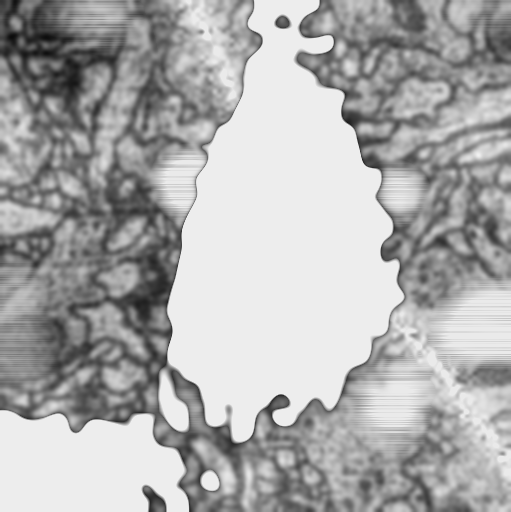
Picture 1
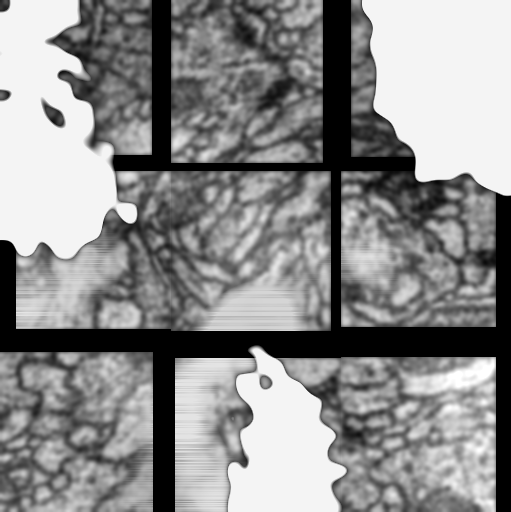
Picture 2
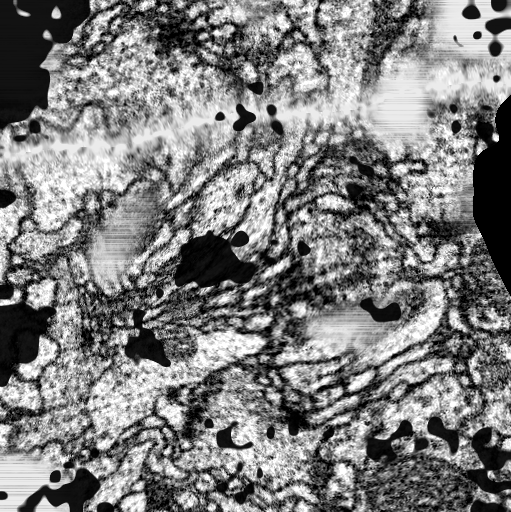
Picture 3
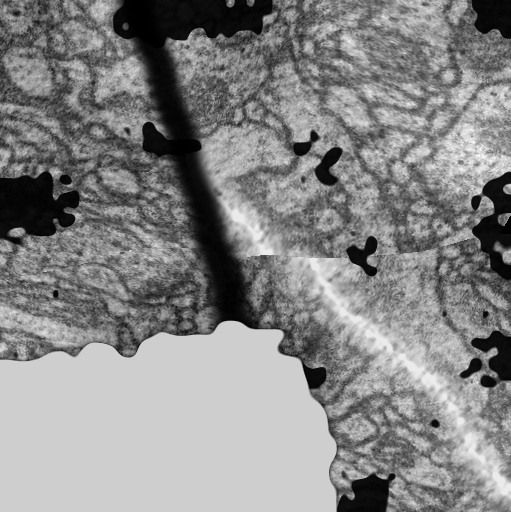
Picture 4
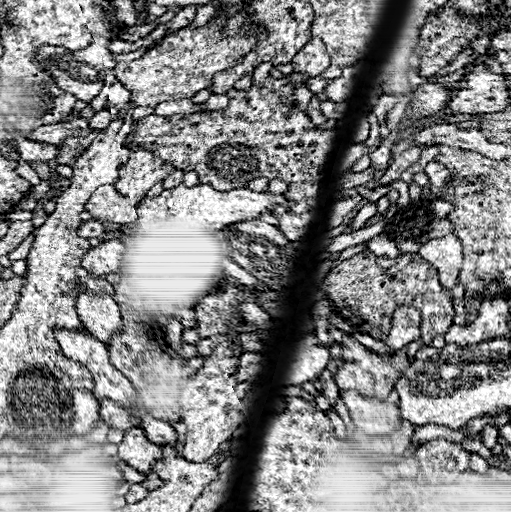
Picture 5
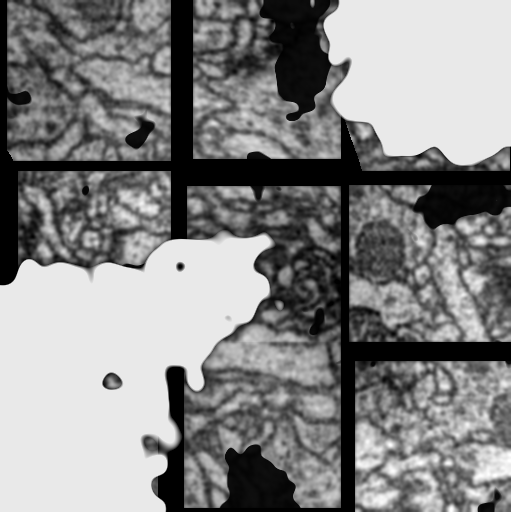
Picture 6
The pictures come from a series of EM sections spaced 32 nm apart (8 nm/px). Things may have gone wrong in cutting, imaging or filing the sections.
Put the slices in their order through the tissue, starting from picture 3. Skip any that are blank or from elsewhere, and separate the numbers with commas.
3, 2, 5, 4, 1, 6

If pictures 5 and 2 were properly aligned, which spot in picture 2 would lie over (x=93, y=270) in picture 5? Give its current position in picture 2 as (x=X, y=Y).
(x=112, y=278)

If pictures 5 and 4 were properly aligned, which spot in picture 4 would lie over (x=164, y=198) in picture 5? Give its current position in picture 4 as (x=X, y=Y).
(x=261, y=132)

